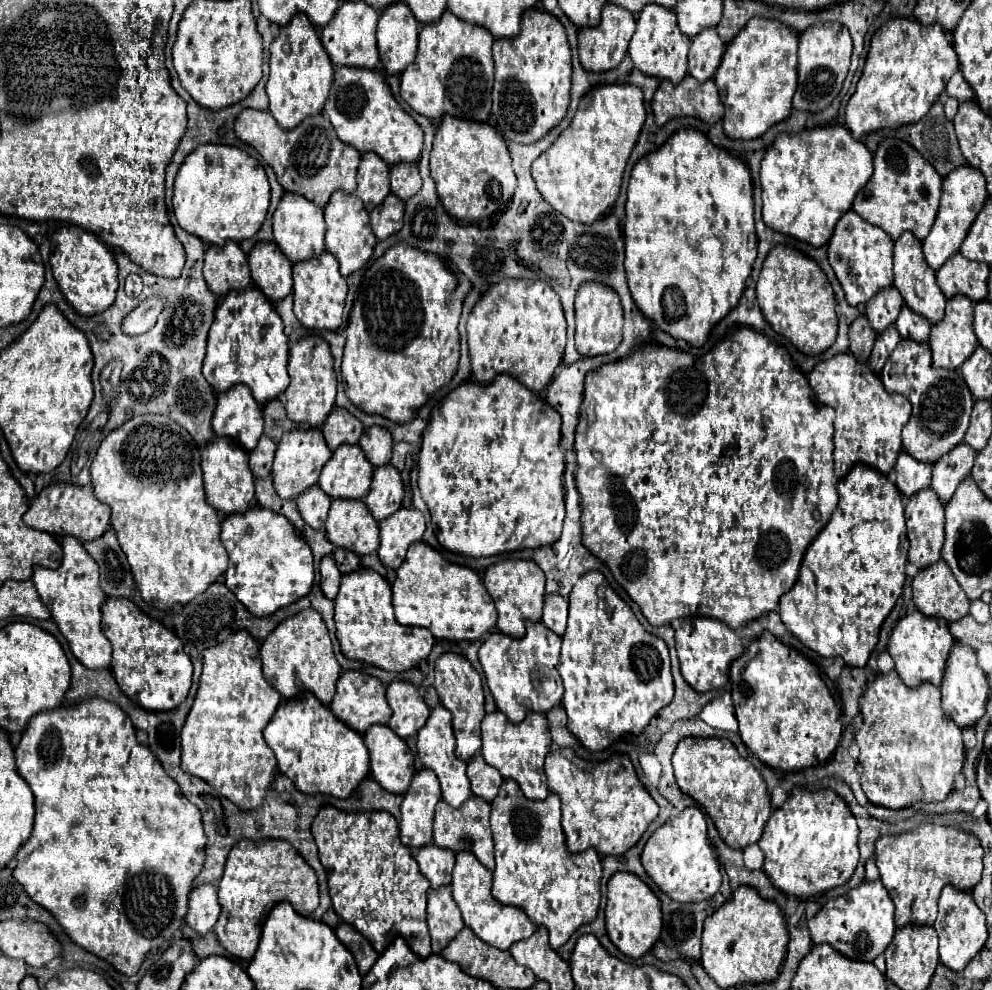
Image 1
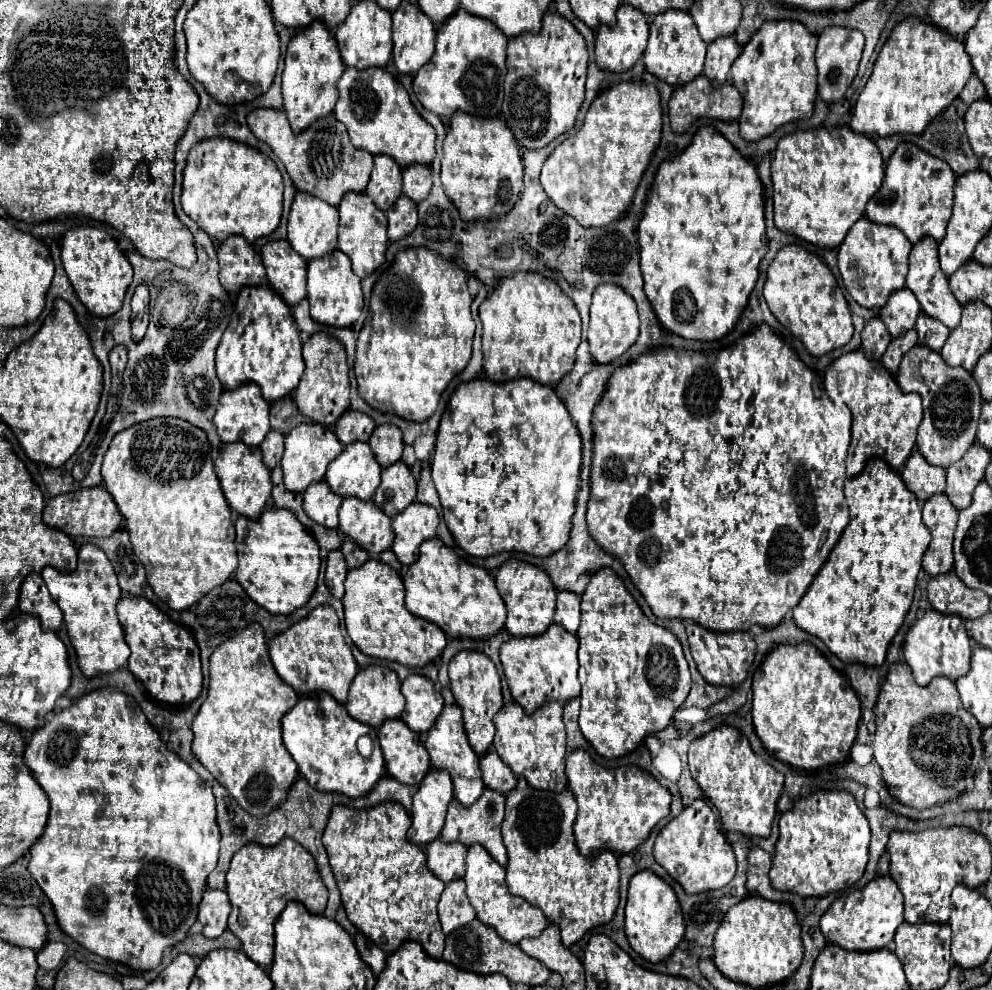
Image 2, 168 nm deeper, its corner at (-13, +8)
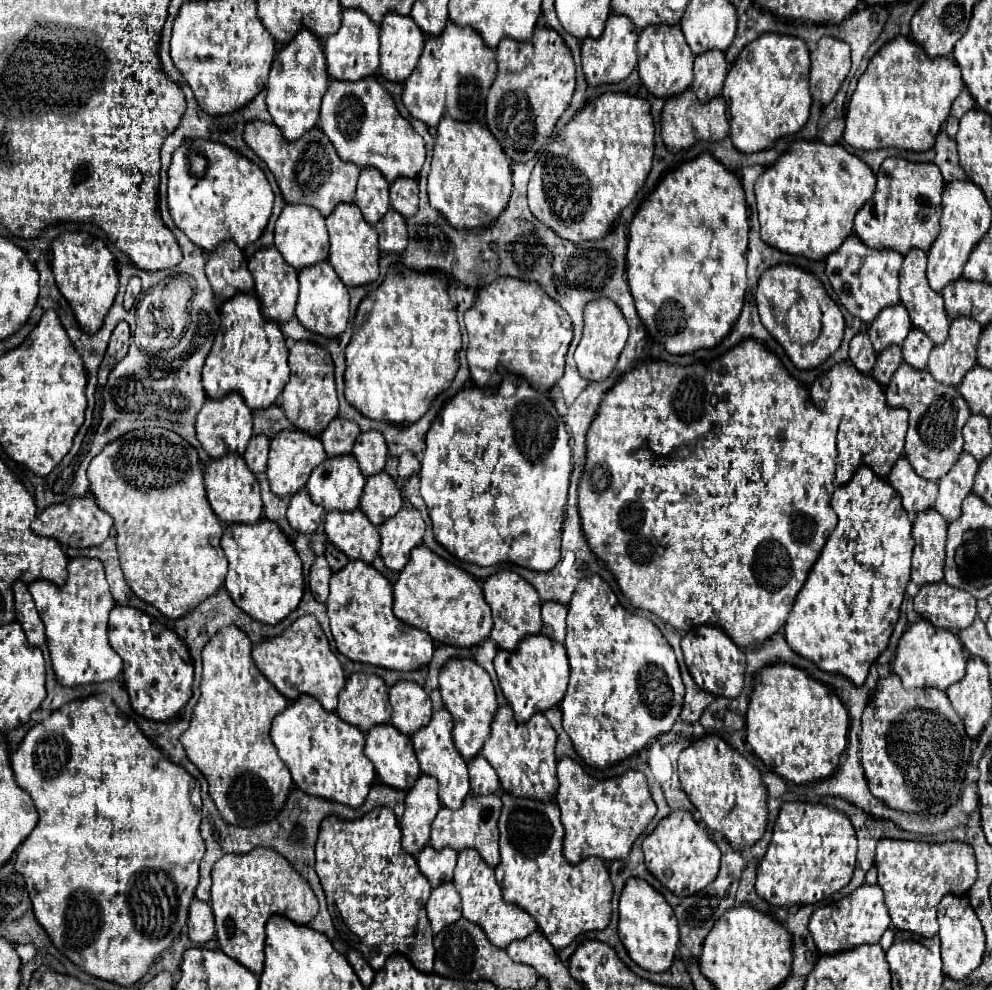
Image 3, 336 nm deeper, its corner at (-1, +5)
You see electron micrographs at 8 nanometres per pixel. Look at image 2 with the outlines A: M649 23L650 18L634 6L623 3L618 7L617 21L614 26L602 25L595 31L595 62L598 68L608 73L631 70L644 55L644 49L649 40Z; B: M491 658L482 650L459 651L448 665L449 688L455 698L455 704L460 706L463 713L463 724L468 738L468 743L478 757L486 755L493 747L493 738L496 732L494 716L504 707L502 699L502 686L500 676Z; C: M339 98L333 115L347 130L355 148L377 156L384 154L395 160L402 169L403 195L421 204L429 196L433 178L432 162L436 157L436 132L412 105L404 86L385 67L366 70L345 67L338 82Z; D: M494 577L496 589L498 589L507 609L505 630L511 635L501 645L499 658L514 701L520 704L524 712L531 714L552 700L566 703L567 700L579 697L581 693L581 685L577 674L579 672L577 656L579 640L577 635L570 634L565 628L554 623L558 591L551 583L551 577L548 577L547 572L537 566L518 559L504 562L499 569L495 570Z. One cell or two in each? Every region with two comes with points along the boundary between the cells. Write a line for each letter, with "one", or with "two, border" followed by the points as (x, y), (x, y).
A: one
B: one
C: two, border (429, 166), (414, 163), (402, 169)
D: two, border (553, 623), (537, 635), (511, 636)

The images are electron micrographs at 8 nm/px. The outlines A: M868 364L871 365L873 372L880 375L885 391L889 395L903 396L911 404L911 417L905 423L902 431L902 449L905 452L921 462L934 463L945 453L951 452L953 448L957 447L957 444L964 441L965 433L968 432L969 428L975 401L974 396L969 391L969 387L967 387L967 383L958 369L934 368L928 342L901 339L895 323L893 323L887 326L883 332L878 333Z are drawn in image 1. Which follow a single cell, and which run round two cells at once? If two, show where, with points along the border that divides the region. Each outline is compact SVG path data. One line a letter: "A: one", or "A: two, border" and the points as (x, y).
A: two, border (902, 339), (890, 352), (880, 369), (880, 374)

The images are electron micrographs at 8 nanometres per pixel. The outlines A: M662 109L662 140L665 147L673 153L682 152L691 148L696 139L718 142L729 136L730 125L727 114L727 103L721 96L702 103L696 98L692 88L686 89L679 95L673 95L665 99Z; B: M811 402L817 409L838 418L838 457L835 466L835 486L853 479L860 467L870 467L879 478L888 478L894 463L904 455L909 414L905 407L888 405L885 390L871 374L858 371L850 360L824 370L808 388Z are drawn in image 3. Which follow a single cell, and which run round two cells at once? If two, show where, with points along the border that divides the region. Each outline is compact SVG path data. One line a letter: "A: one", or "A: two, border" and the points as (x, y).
A: one
B: one

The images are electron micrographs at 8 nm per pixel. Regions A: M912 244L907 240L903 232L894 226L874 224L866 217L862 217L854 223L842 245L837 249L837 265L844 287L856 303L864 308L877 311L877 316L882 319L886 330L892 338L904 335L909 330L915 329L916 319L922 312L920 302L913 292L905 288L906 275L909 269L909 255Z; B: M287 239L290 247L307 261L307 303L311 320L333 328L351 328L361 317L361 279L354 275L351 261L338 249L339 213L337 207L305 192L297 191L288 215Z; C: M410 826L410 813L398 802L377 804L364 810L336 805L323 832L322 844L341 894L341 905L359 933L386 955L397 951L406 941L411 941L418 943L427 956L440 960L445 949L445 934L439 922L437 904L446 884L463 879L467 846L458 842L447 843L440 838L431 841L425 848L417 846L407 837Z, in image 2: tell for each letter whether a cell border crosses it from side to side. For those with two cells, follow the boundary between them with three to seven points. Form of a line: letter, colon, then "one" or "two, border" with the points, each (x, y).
A: two, border (904, 288), (897, 289), (882, 307), (876, 310)
B: two, border (337, 249), (322, 255), (307, 261)
C: two, border (424, 848), (426, 866), (445, 884)

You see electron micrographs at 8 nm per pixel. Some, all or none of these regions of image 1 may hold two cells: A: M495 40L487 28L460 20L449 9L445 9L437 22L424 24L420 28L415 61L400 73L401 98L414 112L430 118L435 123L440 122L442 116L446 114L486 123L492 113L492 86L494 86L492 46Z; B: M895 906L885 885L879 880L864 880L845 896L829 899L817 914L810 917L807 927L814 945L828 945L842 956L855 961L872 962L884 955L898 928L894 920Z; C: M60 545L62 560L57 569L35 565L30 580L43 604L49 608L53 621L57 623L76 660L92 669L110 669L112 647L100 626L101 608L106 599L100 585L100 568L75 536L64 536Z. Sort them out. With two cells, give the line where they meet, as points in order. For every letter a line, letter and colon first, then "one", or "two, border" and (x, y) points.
A: one
B: one
C: one

